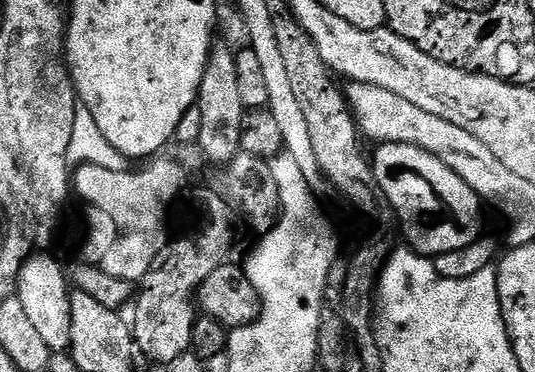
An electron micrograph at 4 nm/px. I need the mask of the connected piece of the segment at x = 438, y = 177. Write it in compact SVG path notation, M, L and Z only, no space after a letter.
M383 143L375 146L372 166L374 182L380 195L394 207L397 222L400 224L401 234L406 234L409 250L417 255L433 257L444 253L453 253L455 249L464 249L464 245L472 245L483 234L482 199L470 186L459 177L444 161L432 157L419 147L404 145L403 143Z

